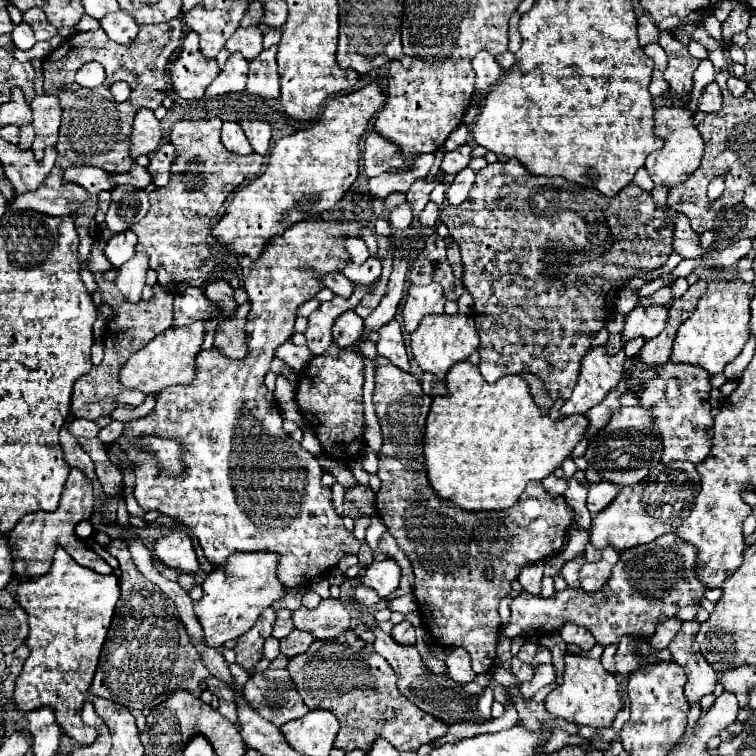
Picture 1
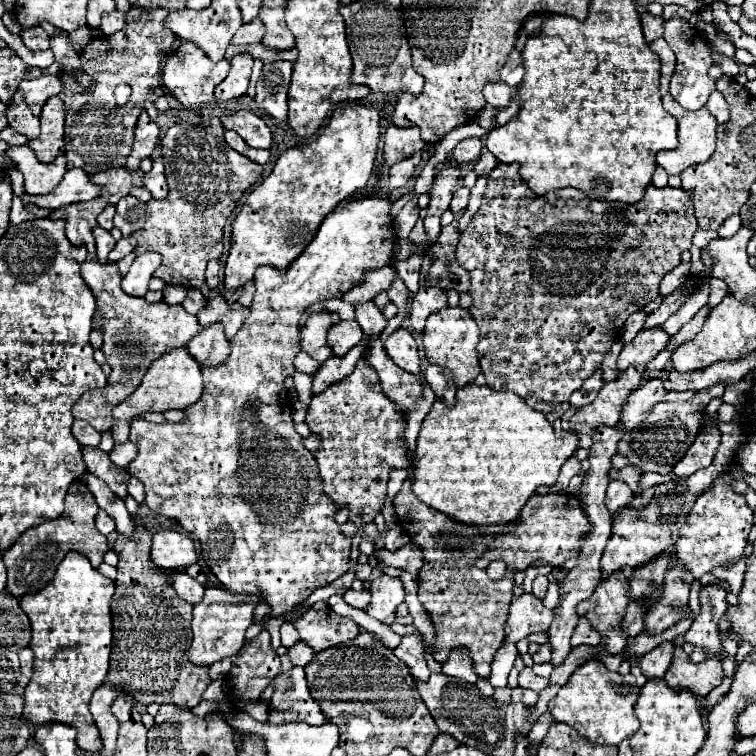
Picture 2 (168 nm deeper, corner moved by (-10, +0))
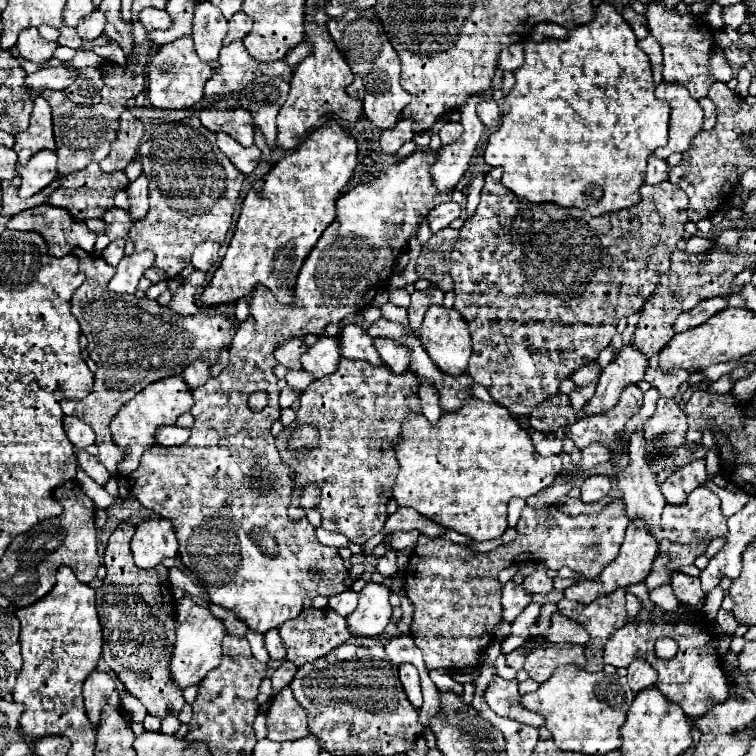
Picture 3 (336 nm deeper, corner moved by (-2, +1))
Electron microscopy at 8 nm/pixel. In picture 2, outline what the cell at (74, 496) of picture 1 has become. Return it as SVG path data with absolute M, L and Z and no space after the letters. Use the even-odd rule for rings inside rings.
M76 479L68 487L66 495L66 509L62 517L44 521L42 525L30 527L28 531L22 533L22 537L4 553L4 563L8 567L8 593L22 597L28 593L40 591L56 573L56 567L64 559L68 551L78 551L84 557L90 559L92 567L98 569L100 563L104 561L104 553L110 549L106 537L96 529L94 517L98 513L98 505L90 493L90 489L84 485L84 481Z

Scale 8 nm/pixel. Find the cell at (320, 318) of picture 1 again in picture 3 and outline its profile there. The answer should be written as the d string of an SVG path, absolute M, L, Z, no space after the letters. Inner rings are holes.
M284 342L282 346L276 348L274 358L286 366L288 370L298 370L300 368L300 356L306 352L306 344L304 342Z

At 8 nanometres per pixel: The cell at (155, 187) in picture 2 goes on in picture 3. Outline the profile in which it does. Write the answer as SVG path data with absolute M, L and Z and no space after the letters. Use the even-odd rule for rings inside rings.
M140 176L132 184L128 184L126 192L130 198L128 214L130 214L132 222L142 220L148 214L148 180L146 180L146 176Z

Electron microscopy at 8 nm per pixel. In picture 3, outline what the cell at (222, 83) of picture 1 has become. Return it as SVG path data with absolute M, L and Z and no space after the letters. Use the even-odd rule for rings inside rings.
M242 40L232 42L220 50L220 70L212 76L204 86L204 96L222 96L230 92L242 90L246 84L256 80L258 76L276 76L284 78L286 82L292 80L296 66L286 62L272 62L272 64L256 64L250 60L248 52L244 52Z

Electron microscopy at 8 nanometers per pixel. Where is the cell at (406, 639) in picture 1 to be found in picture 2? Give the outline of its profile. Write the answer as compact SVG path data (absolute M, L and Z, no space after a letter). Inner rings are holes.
M416 633L404 635L400 645L394 649L394 653L400 661L404 661L410 667L410 673L414 679L428 679L430 677L430 669L424 659L424 643L422 643L420 635L416 635Z

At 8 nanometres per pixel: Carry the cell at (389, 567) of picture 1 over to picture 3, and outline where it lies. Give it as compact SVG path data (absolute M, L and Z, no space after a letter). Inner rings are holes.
M368 582L358 594L356 610L346 618L346 626L352 636L376 638L384 632L392 618L392 606L388 602L390 590L384 584Z

